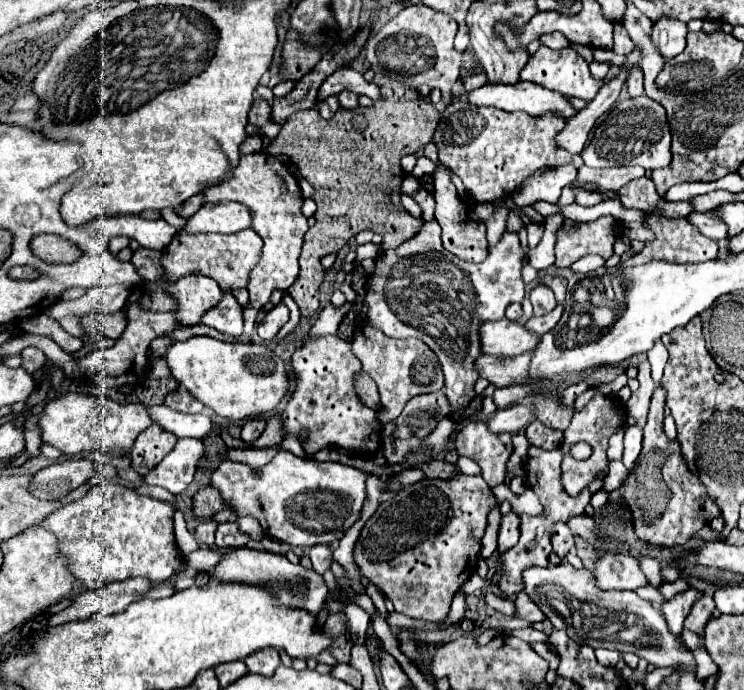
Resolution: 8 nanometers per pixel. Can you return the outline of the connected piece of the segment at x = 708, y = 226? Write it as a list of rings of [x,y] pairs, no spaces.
[[[718,207],[710,209],[710,211],[692,211],[692,215],[688,215],[688,221],[694,221],[694,225],[698,225],[700,233],[704,233],[710,239],[726,239],[728,237],[728,227],[726,223],[718,217]]]

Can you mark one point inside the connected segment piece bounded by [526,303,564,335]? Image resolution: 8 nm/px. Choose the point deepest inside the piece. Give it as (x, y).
(540, 325)

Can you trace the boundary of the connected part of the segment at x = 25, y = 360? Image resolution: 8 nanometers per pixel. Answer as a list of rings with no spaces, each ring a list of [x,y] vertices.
[[[26,347],[26,349],[22,351],[22,367],[24,367],[28,373],[34,373],[34,371],[42,369],[46,363],[48,363],[48,357],[46,357],[40,349],[36,349],[36,347]]]

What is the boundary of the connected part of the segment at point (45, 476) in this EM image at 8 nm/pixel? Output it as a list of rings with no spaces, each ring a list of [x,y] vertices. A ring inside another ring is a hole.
[[[68,459],[40,469],[28,489],[40,501],[54,501],[68,495],[72,489],[86,483],[96,473],[96,463],[88,459]]]

